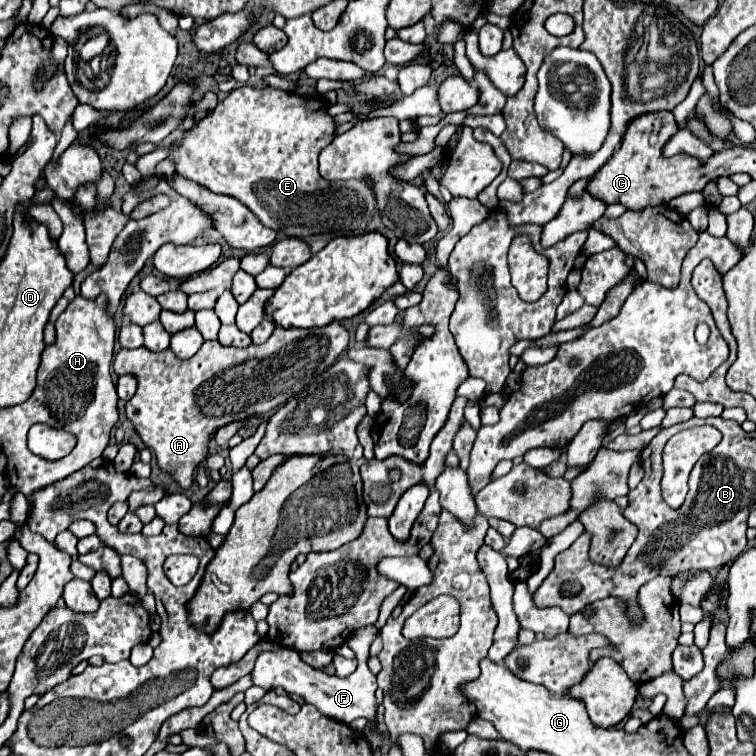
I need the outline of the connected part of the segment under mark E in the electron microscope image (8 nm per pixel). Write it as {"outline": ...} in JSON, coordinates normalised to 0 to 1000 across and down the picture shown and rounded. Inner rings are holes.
{"outline":[[[311,116],[287,143],[263,159],[253,172],[231,172],[210,190],[181,190],[179,201],[184,206],[197,204],[208,196],[226,198],[224,212],[231,214],[234,230],[274,246],[287,257],[303,257],[321,267],[348,299],[366,307],[380,307],[388,315],[403,315],[411,310],[443,307],[446,312],[478,310],[485,304],[488,283],[496,275],[496,262],[485,238],[462,238],[462,241],[435,241],[419,228],[422,201],[440,185],[443,164],[440,156],[430,151],[430,135],[425,130],[401,132],[398,127],[366,116]]]}

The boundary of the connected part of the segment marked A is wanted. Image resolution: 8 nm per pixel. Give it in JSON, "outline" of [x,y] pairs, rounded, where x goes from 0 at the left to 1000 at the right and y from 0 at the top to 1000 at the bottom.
{"outline":[[[443,423],[427,434],[372,434],[366,431],[361,444],[351,455],[332,455],[327,460],[295,458],[290,452],[269,452],[263,466],[250,476],[234,474],[224,460],[213,466],[202,466],[192,458],[179,463],[160,460],[152,471],[149,487],[165,487],[168,495],[181,497],[181,519],[168,532],[168,553],[176,558],[181,574],[194,587],[194,593],[205,601],[208,614],[216,624],[226,627],[226,632],[239,646],[253,646],[261,616],[274,603],[274,590],[279,577],[298,561],[329,553],[335,548],[348,548],[361,542],[364,537],[380,532],[390,521],[396,521],[414,500],[430,492],[459,460],[462,439]]]}

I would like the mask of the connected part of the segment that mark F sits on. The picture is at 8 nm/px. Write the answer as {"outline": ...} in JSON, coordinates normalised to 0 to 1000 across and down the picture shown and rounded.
{"outline":[[[483,828],[459,844],[458,851],[468,861],[472,872],[472,886],[467,892],[462,892],[459,897],[438,894],[433,889],[411,884],[409,878],[403,878],[396,870],[393,860],[388,860],[388,857],[366,857],[366,860],[343,865],[337,884],[332,886],[332,899],[337,907],[343,907],[348,913],[361,913],[361,910],[372,907],[377,915],[398,921],[406,931],[417,934],[427,947],[440,950],[446,955],[462,958],[478,947],[485,952],[493,952],[500,937],[496,922],[500,907],[497,893],[491,892],[491,886],[485,884],[485,870],[488,870],[488,854],[491,854],[496,839],[499,839],[499,828]]]}

